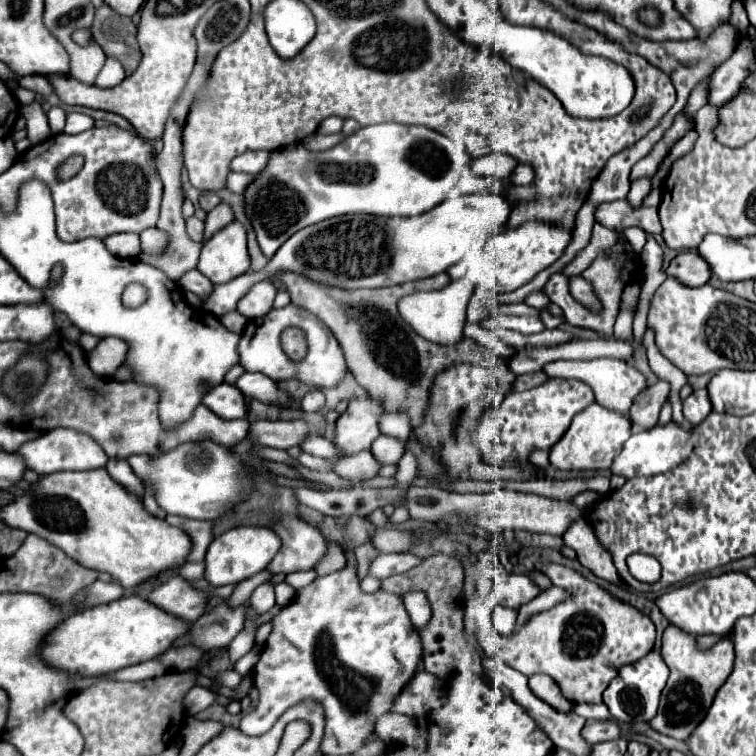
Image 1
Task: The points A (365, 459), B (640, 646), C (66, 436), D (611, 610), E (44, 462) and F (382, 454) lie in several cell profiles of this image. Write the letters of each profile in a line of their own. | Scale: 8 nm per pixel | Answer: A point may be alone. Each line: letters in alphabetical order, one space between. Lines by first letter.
A
B D
C E
F

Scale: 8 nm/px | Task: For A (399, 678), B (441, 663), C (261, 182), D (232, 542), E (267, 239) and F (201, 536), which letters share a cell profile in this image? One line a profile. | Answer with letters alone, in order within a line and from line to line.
A
B
C E
D
F

